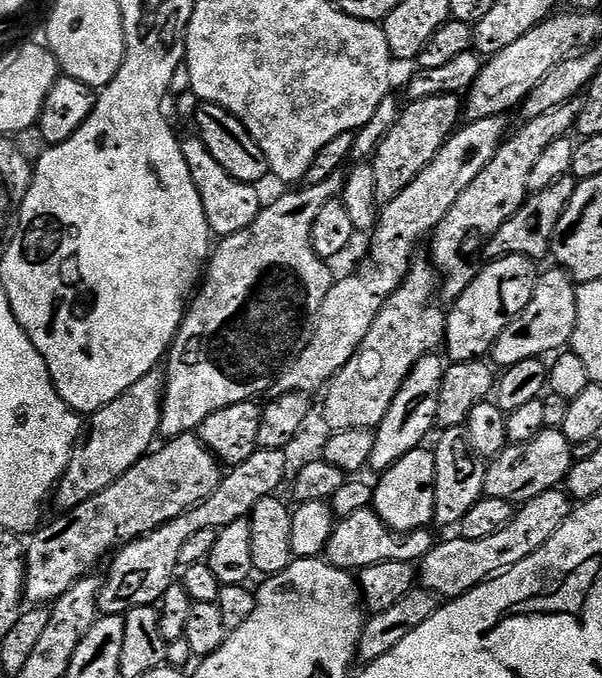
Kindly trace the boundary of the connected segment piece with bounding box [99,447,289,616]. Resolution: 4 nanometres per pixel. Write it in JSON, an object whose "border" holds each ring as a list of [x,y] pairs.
{"border":[[[257,447],[256,452],[250,454],[250,458],[246,458],[246,462],[231,465],[221,475],[218,490],[214,490],[210,498],[178,514],[178,518],[163,524],[160,528],[155,528],[150,534],[138,540],[127,541],[111,557],[112,570],[108,574],[108,580],[106,576],[101,583],[100,612],[105,616],[124,616],[131,608],[147,608],[160,602],[167,588],[177,579],[178,569],[181,567],[182,546],[186,546],[186,541],[193,534],[198,534],[198,530],[207,528],[219,530],[230,526],[230,522],[247,520],[254,506],[262,502],[262,498],[277,495],[283,484],[285,487],[286,477],[289,475],[288,454],[279,448]]]}

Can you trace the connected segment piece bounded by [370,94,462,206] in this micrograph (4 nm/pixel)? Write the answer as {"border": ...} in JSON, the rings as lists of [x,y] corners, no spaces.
{"border":[[[459,95],[435,96],[405,103],[400,110],[398,122],[390,126],[390,134],[382,138],[378,150],[370,158],[374,166],[374,174],[378,178],[378,198],[376,203],[383,206],[393,200],[430,162],[434,162],[434,154],[452,136],[462,124],[462,100]]]}

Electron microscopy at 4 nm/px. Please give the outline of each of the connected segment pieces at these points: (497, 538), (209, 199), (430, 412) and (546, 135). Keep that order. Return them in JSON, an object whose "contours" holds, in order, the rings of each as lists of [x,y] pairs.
{"contours":[[[[563,487],[546,490],[546,494],[538,494],[538,498],[527,500],[513,515],[510,526],[506,530],[498,530],[498,534],[490,534],[490,538],[481,540],[441,539],[418,564],[418,580],[441,598],[464,596],[479,584],[484,584],[494,576],[500,575],[507,568],[513,568],[522,558],[530,558],[534,550],[542,550],[550,537],[572,516],[574,501]]],[[[192,134],[192,137],[181,143],[180,149],[186,158],[186,166],[190,166],[190,178],[194,178],[194,186],[198,190],[198,198],[202,198],[202,210],[206,210],[208,225],[213,237],[223,238],[238,234],[238,230],[246,230],[254,218],[258,218],[262,207],[260,200],[260,188],[254,184],[247,184],[222,170],[218,162],[206,150],[206,146],[200,141],[199,135]]],[[[429,354],[416,363],[410,370],[406,382],[398,390],[394,402],[390,402],[390,410],[386,410],[386,418],[382,418],[380,427],[375,429],[376,441],[374,454],[370,454],[370,468],[373,473],[385,472],[398,458],[406,458],[410,450],[421,447],[424,439],[437,427],[436,415],[440,391],[444,381],[445,361],[439,360],[439,355]]],[[[580,98],[567,100],[562,106],[554,106],[554,110],[546,110],[546,114],[538,114],[538,118],[521,123],[521,128],[517,132],[515,129],[501,144],[490,166],[486,166],[486,170],[482,170],[482,174],[478,174],[478,178],[474,178],[474,182],[462,190],[454,206],[450,206],[446,218],[442,218],[442,222],[432,229],[430,259],[437,273],[443,274],[442,296],[443,299],[445,296],[445,301],[459,298],[462,290],[466,290],[466,286],[478,278],[482,267],[480,255],[485,255],[490,238],[494,238],[499,228],[505,222],[510,222],[510,218],[514,218],[514,214],[518,214],[518,210],[522,210],[528,201],[530,173],[534,171],[538,157],[544,153],[546,146],[550,146],[550,142],[568,136],[575,129],[583,105]]]]}

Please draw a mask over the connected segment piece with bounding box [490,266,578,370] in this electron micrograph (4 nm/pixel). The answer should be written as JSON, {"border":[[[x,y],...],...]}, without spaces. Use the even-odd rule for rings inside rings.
{"border":[[[552,266],[549,272],[541,271],[536,278],[534,294],[530,302],[526,302],[526,310],[518,314],[498,334],[498,342],[494,342],[490,360],[497,369],[518,366],[518,362],[526,362],[526,358],[544,358],[567,349],[572,342],[572,335],[578,322],[578,284],[569,272],[559,266]]]}

